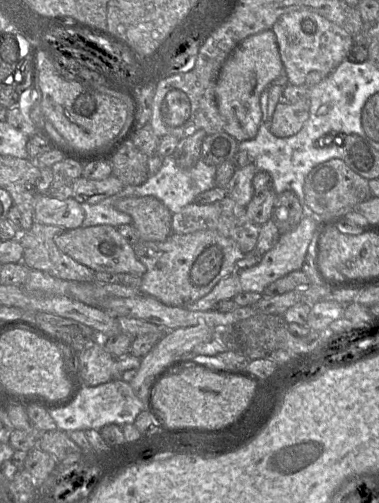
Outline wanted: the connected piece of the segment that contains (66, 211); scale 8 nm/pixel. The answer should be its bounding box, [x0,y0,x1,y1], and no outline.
[34,194,84,229]

